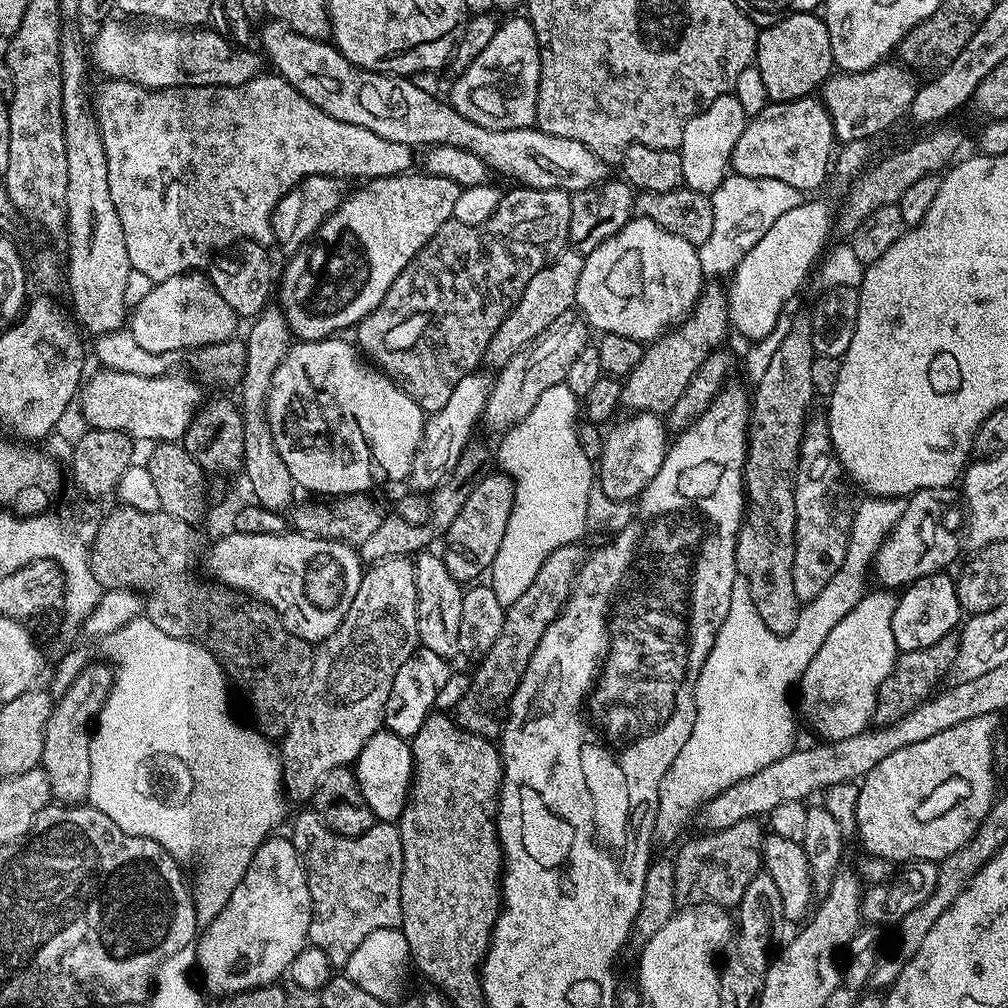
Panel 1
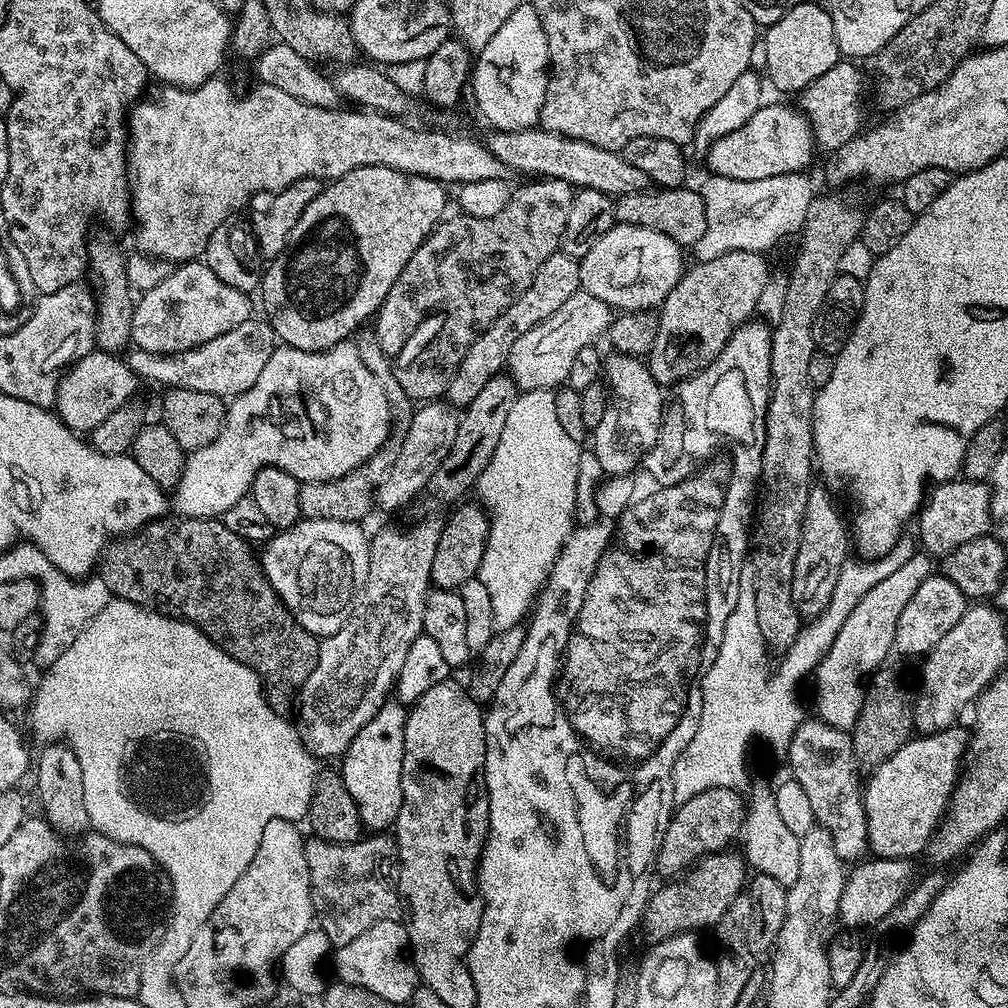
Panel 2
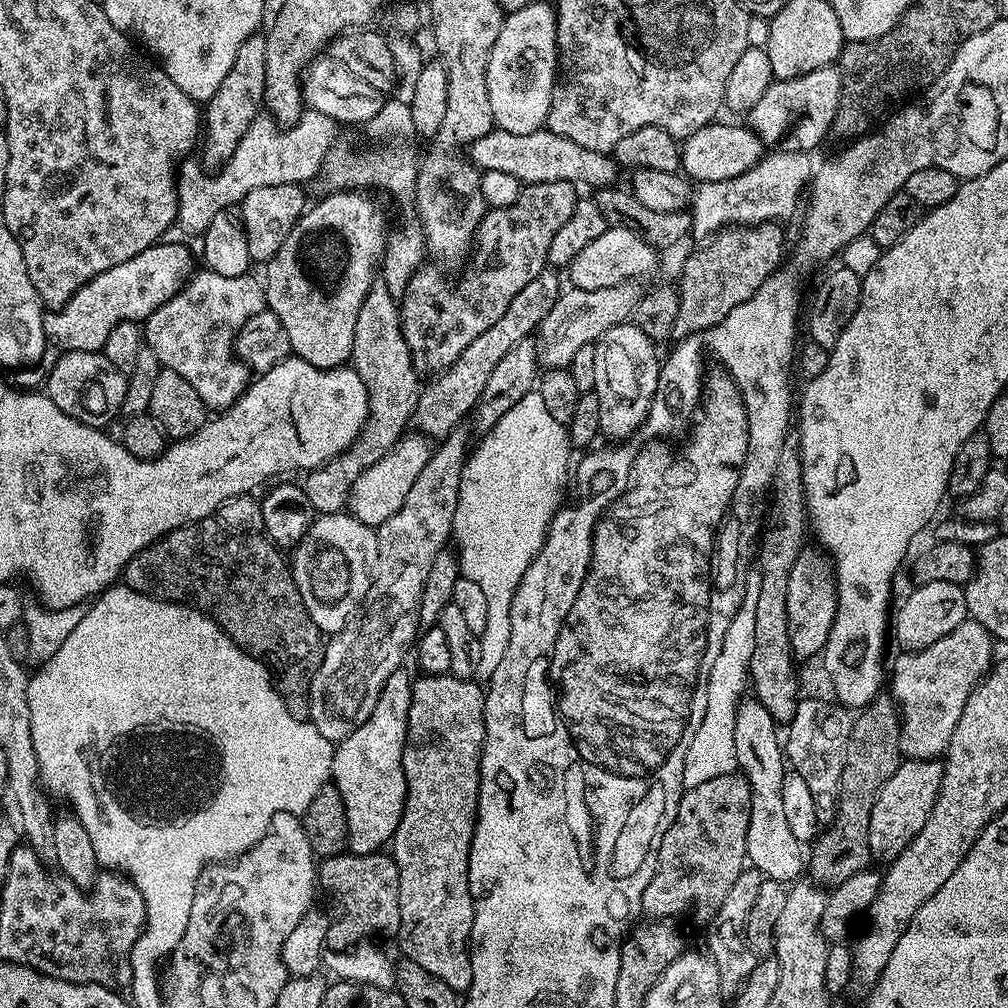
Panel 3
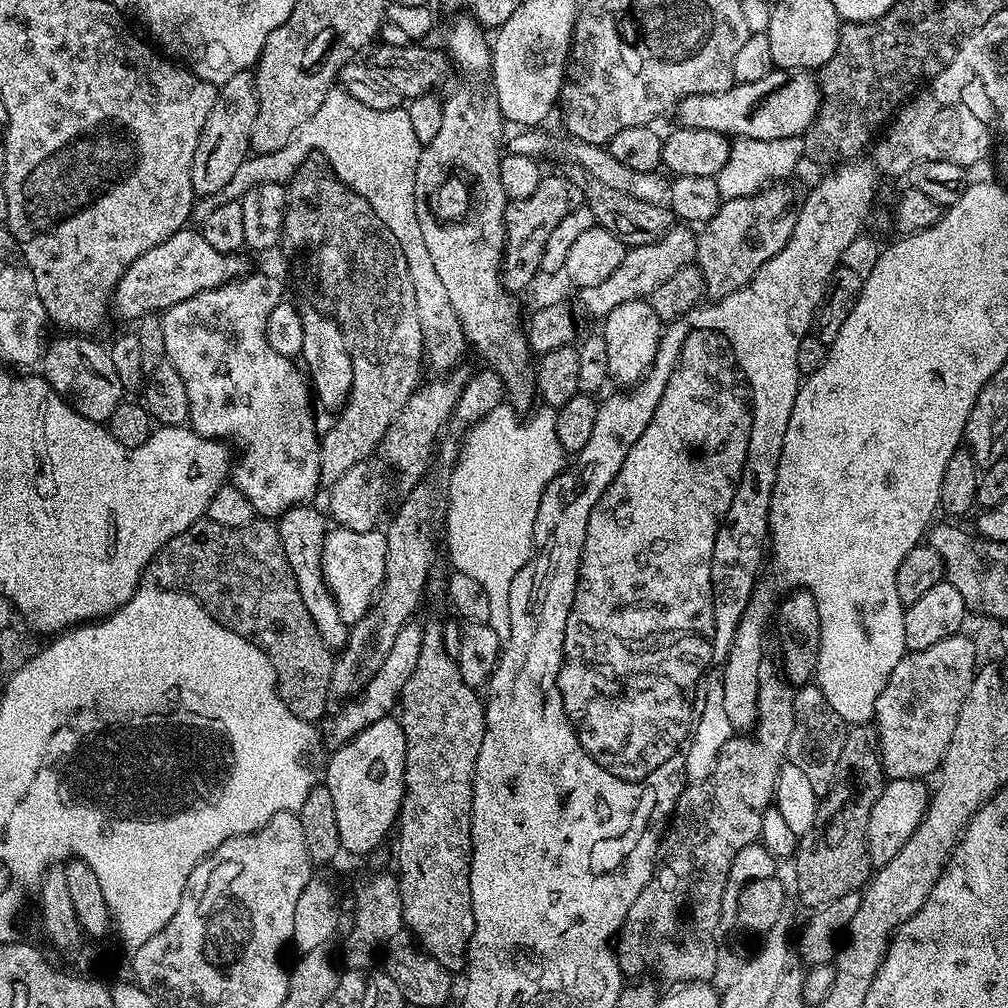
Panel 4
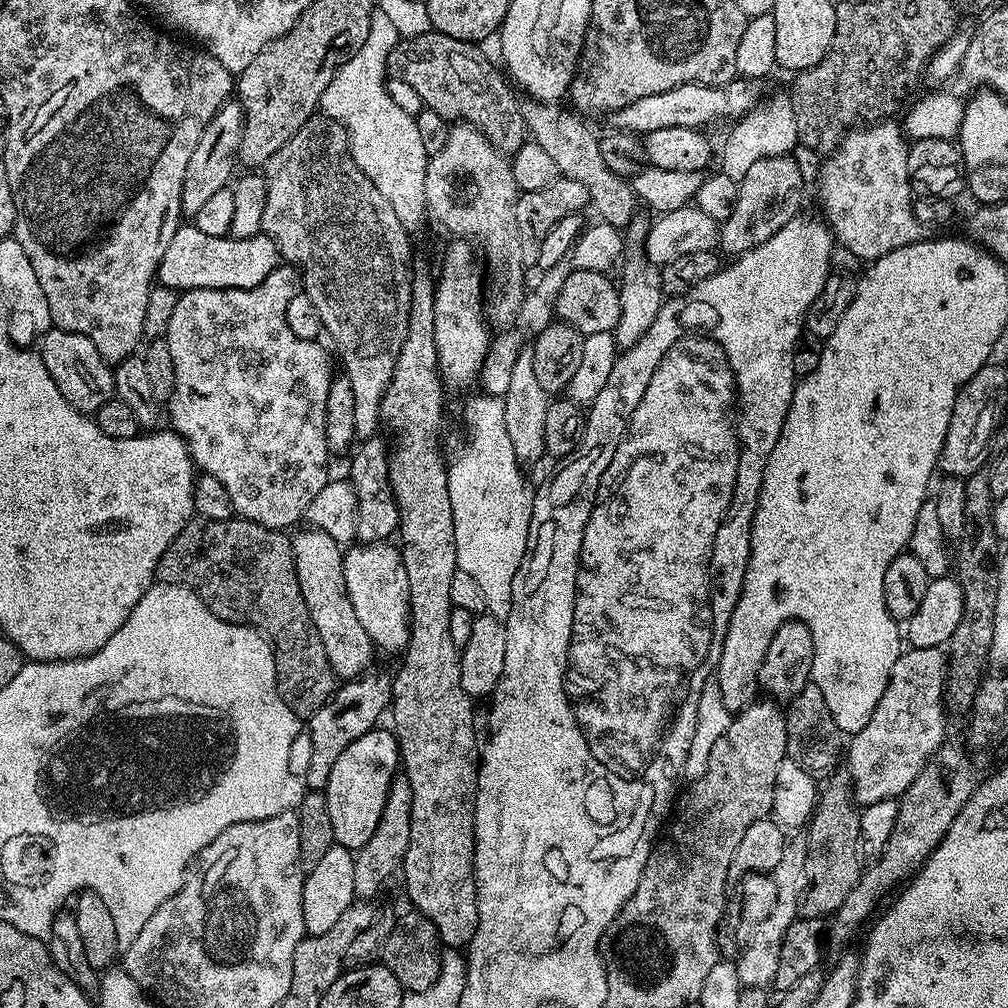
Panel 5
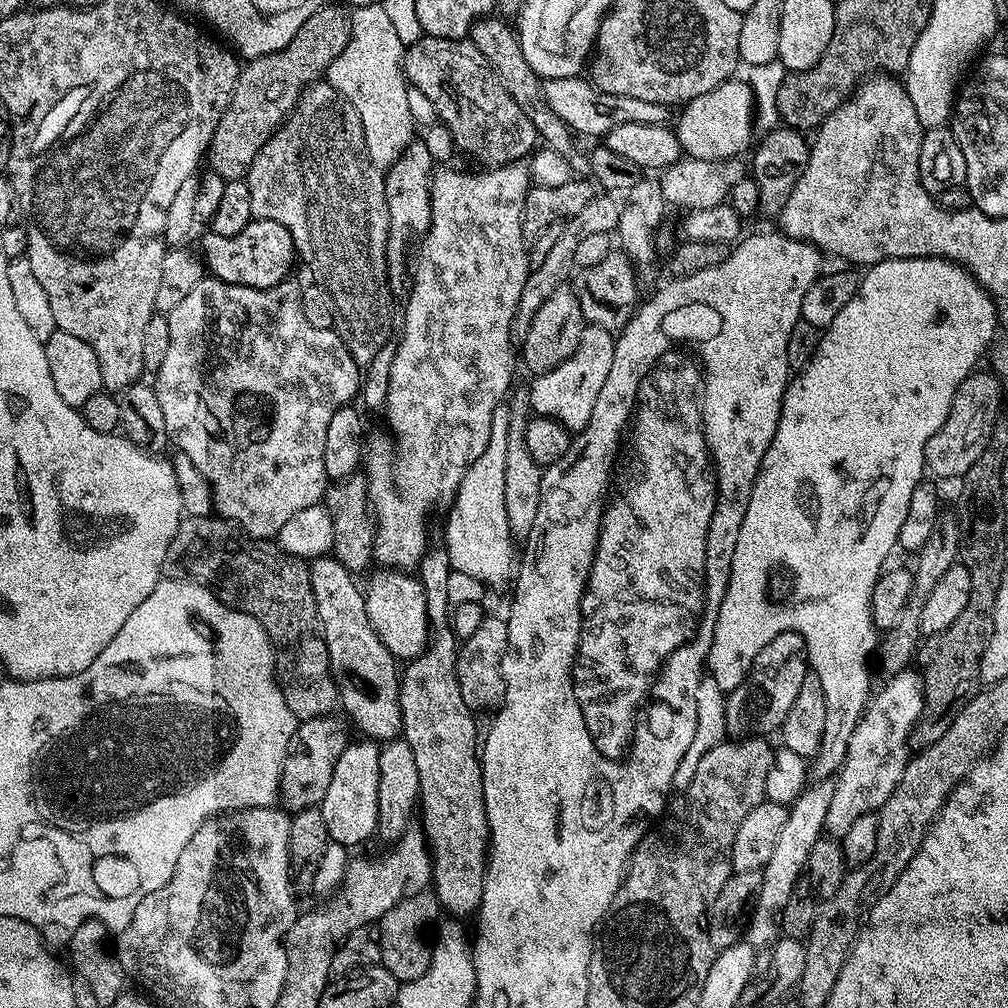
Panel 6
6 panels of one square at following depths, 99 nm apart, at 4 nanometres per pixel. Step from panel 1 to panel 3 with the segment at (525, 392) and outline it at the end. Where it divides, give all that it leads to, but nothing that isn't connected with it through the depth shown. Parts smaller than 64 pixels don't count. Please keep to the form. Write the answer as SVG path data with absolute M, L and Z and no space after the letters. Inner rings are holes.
M629 282L618 286L606 286L602 290L582 290L575 286L561 291L558 302L554 302L554 310L546 314L546 318L538 329L538 360L545 369L568 368L574 354L582 350L582 346L595 344L600 335L616 324L631 321L632 311L638 306L642 292L635 283Z

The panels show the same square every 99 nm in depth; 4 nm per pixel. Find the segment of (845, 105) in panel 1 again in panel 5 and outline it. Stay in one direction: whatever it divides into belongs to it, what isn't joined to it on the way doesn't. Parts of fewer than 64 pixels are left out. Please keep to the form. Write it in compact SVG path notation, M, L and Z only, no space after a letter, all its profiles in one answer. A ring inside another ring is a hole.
M737 78L728 84L687 84L674 86L674 90L662 90L662 94L650 94L646 98L638 98L630 106L619 108L611 113L613 129L643 134L654 130L667 130L669 126L686 126L703 129L704 124L712 124L715 120L735 121L744 117L756 108L761 99L755 79Z

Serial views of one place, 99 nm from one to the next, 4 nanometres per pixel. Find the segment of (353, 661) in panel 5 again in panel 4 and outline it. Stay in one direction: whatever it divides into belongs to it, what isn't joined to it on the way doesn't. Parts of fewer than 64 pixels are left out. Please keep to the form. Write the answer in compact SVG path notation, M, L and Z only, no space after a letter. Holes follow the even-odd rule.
M307 503L286 510L279 516L276 529L282 538L282 550L286 562L290 562L290 570L294 570L294 578L298 582L298 594L302 594L306 610L310 610L310 618L314 618L314 626L318 626L318 634L322 634L322 642L326 642L328 648L339 650L348 640L350 625L344 621L342 614L338 614L338 606L328 591L328 584L322 574L322 546L325 536L330 531L330 524L323 511L320 513L318 509L312 507L311 503Z

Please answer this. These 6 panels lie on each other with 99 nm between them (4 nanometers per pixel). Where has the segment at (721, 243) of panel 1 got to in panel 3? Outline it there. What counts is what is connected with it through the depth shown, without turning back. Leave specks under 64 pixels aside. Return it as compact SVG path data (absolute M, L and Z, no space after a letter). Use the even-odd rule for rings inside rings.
M817 149L810 151L771 151L745 174L722 183L700 184L691 199L691 239L707 242L720 230L735 225L760 225L782 222L790 217L798 198L811 183L814 174L822 168L825 155Z

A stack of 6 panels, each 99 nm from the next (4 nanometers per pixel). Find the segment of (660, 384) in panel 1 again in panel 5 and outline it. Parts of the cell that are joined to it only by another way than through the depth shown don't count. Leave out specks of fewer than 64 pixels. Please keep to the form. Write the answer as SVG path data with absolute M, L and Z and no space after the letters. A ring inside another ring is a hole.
M793 155L768 157L754 162L745 176L739 181L735 206L730 218L724 220L718 230L719 247L737 256L748 252L766 239L773 237L792 220L800 208L802 190L802 170Z

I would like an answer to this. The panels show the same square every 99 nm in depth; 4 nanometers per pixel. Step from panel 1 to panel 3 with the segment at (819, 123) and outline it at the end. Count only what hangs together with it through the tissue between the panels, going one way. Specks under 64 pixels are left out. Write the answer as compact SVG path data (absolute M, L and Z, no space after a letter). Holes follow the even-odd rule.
M713 122L702 126L694 134L690 134L680 144L680 166L683 175L689 181L706 183L722 183L723 180L736 179L745 174L765 155L765 145L751 128L740 124L720 124Z

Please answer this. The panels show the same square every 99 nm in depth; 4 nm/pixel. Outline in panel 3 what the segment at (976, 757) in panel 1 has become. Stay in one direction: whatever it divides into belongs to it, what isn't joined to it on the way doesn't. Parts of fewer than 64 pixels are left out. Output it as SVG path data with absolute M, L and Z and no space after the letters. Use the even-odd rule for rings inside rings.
M905 759L890 774L886 786L878 794L874 802L874 810L870 814L870 830L868 831L868 849L872 860L891 862L906 850L906 846L926 826L926 818L930 818L930 810L934 810L934 802L938 798L938 790L942 786L943 763L935 760Z

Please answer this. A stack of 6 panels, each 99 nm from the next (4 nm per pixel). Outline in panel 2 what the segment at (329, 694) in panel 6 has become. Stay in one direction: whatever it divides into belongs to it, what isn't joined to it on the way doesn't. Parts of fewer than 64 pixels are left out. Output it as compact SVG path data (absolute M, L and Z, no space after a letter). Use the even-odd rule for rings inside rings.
M165 514L159 520L153 520L150 524L145 524L138 532L133 532L127 539L120 538L115 542L109 543L105 548L103 556L100 558L98 565L98 577L109 587L111 595L121 600L129 600L143 608L151 608L152 611L160 613L162 616L183 617L188 623L194 625L198 630L202 630L213 640L222 650L226 650L226 654L230 654L238 662L242 662L246 666L250 666L250 670L254 670L260 676L260 683L264 693L264 699L268 701L268 705L280 716L287 717L288 711L293 711L294 701L297 699L300 687L306 682L306 678L310 678L310 674L314 670L314 666L320 657L320 640L311 636L307 630L297 622L292 611L280 601L280 595L270 586L270 582L264 577L264 570L260 566L257 553L254 551L253 545L247 540L238 538L238 534L230 534L230 530L226 530L223 519L205 518L199 520L193 516L177 516L175 514Z

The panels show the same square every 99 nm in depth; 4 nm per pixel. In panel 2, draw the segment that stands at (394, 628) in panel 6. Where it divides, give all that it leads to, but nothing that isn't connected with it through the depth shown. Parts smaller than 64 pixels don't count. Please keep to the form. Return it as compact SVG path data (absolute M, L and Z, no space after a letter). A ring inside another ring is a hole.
M301 518L294 526L277 531L259 553L264 577L311 636L333 636L352 615L352 605L370 570L370 536L360 527L357 522Z

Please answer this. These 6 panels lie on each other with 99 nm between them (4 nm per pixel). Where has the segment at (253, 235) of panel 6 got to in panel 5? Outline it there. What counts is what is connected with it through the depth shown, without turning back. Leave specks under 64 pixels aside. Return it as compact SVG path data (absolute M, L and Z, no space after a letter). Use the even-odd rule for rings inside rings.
M181 226L176 229L174 238L170 238L170 246L166 246L166 254L162 254L162 262L158 266L156 271L156 280L159 281L163 287L174 288L177 290L187 290L190 288L253 288L258 286L262 282L266 282L266 274L270 274L281 263L282 257L279 250L276 248L276 243L272 241L269 236L263 234L259 236L251 236L250 238L238 238L237 240L233 236L211 236L210 234L202 234L202 230L198 230L194 226Z

